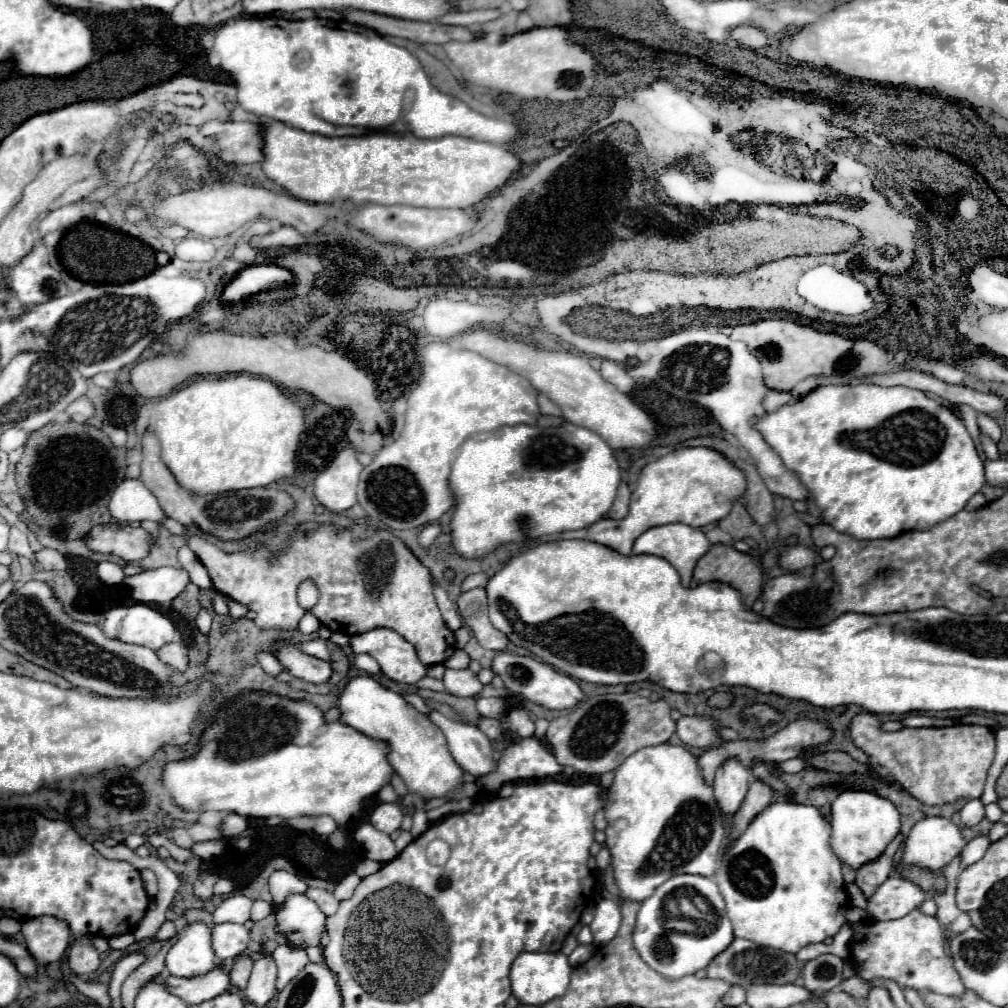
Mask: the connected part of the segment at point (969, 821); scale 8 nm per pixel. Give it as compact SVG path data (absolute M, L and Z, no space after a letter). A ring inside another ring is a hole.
M979 798L969 800L963 808L961 808L961 822L963 826L975 826L985 818L985 806Z

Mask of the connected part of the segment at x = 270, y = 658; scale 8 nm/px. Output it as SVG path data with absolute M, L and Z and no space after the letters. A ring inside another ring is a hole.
M259 652L259 654L257 654L257 662L259 662L259 666L261 666L267 674L271 674L271 676L275 676L275 674L279 674L279 672L283 670L281 662L279 662L271 652Z

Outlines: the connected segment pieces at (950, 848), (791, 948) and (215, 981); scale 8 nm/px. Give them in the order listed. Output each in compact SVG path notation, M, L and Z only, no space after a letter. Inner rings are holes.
M927 816L919 820L907 840L901 864L917 864L929 870L945 868L965 848L961 828L943 816Z
M773 802L771 806L767 806L751 824L749 828L741 834L741 838L735 842L735 846L727 852L725 860L721 862L719 870L717 870L717 884L719 890L725 898L727 904L727 916L733 924L733 934L735 938L745 938L745 940L753 940L755 944L767 946L767 948L777 948L783 952L793 952L797 954L801 948L805 948L807 944L815 944L815 942L823 942L825 938L831 938L839 932L839 928L847 922L845 920L845 912L847 912L847 892L845 892L845 882L841 876L841 862L837 860L835 852L829 848L829 838L831 838L831 826L829 822L821 816L821 812L815 806L805 806L805 804L795 804L795 802Z
M217 966L213 968L213 972L207 972L205 976L167 976L165 984L175 996L183 998L187 1004L199 1004L203 1000L211 1000L213 996L225 994L231 988L231 976L223 966Z

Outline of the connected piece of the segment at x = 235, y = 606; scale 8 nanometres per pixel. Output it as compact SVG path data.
M229 600L227 606L229 606L229 618L231 618L231 620L241 620L241 618L245 618L247 612L249 612L247 606L243 606L241 602L235 602L235 600Z

